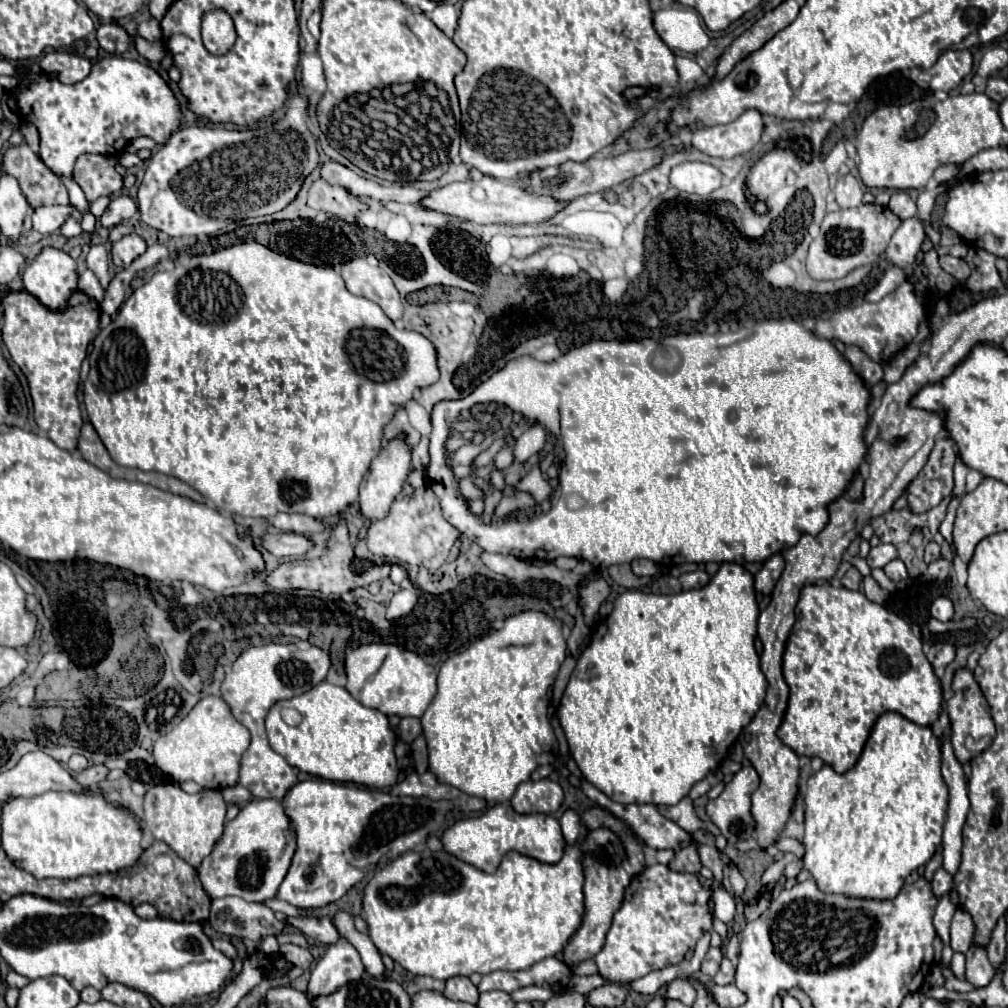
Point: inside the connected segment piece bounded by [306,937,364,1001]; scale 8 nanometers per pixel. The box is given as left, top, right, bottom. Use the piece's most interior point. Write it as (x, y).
(341, 964)

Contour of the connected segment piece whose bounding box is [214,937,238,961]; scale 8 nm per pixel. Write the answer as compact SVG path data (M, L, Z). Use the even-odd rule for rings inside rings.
M220 937L220 939L214 939L214 947L220 949L222 953L226 953L232 961L238 959L238 949L232 945L232 941L228 937Z

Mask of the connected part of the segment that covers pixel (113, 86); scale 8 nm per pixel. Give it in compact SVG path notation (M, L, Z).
M106 57L106 59L100 59L92 65L92 73L80 81L80 83L74 83L74 85L64 85L60 83L58 79L50 77L50 75L42 75L40 81L36 75L26 75L22 79L22 83L12 91L16 101L18 101L18 115L26 117L30 123L34 123L38 127L38 133L40 133L40 159L56 173L56 175L62 175L62 177L72 177L72 171L74 171L74 163L76 163L76 157L82 155L82 153L104 153L104 155L120 155L120 151L128 145L128 141L134 141L136 137L150 137L156 141L156 145L166 145L168 139L172 137L174 131L178 131L180 127L180 121L182 121L182 109L180 109L180 101L176 99L174 91L170 89L170 85L150 67L150 65L144 65L144 63L138 63L138 61L130 61L130 59L124 59L124 57Z

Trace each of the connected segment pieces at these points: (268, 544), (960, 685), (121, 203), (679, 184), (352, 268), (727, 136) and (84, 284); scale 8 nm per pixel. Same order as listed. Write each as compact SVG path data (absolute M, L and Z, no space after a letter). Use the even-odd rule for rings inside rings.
M272 531L272 535L262 535L262 545L276 557L300 557L308 551L310 541L302 535Z
M960 669L956 675L954 675L954 683L952 683L952 689L954 689L954 697L946 703L946 711L950 715L950 723L952 723L952 745L954 745L954 755L956 759L964 765L972 759L972 753L966 749L964 741L966 737L972 737L972 739L984 739L984 737L994 737L994 723L990 721L990 713L988 713L988 705L986 705L986 699L982 697L982 691L978 687L978 683L974 681L974 675L968 671L968 669Z
M118 195L106 209L106 213L100 217L102 227L114 227L118 223L122 223L124 219L132 219L134 215L138 215L138 203L130 197Z
M686 161L672 169L670 183L684 193L710 195L722 185L722 173L710 163Z
M352 259L342 265L342 277L350 293L378 303L392 321L402 319L402 299L380 267L370 265L366 259Z
M748 109L732 123L700 127L692 131L692 147L712 157L732 159L736 155L748 153L760 141L762 131L762 113L756 109Z
M86 269L82 275L80 275L80 279L78 279L78 289L82 291L82 293L86 293L90 299L94 299L94 301L102 301L102 297L104 297L104 287L100 285L100 281L98 281L98 277L96 277L96 273L92 271L92 269Z

